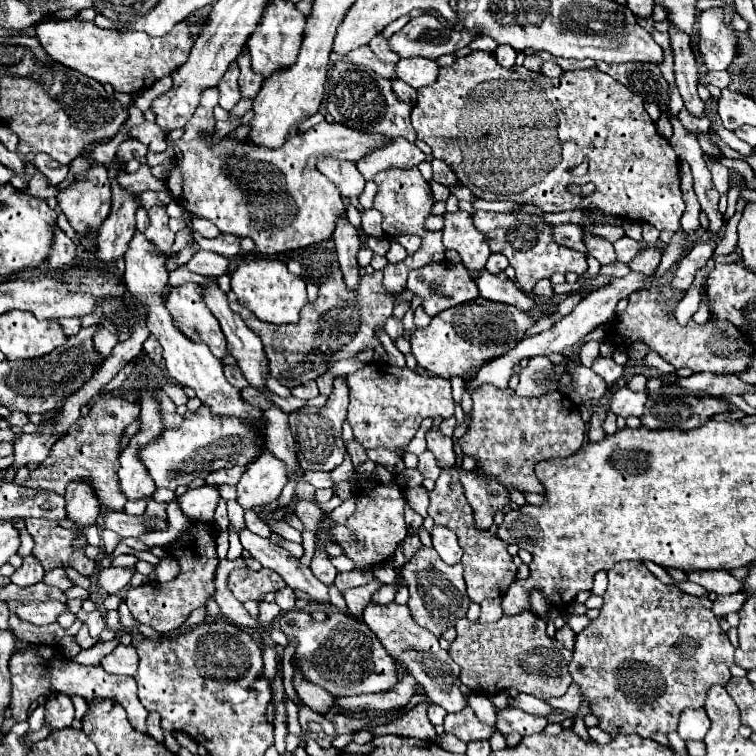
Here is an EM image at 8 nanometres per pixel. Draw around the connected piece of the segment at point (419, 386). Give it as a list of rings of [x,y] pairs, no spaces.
[[[369,363],[363,371],[347,375],[351,389],[351,403],[347,421],[353,427],[355,439],[365,449],[389,449],[407,445],[421,427],[421,421],[427,417],[449,419],[453,415],[453,397],[451,381],[443,377],[429,375],[427,371],[411,371],[407,367],[393,367],[387,363]]]

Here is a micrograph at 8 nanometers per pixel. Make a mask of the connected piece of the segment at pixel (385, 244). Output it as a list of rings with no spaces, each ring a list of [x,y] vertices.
[[[359,229],[359,237],[361,237],[361,241],[363,241],[369,249],[373,249],[375,255],[385,256],[390,248],[390,242],[386,237],[371,237],[371,235],[367,235],[363,229]]]

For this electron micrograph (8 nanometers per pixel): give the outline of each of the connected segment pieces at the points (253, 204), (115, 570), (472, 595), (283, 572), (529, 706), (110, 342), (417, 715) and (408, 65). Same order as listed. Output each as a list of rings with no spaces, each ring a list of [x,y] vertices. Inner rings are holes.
[[[217,87],[205,89],[199,107],[183,127],[183,137],[175,141],[183,157],[169,173],[167,189],[177,205],[183,205],[191,215],[213,221],[221,233],[251,237],[261,255],[287,253],[333,239],[337,217],[345,213],[345,205],[335,185],[317,171],[317,157],[331,155],[357,163],[359,157],[381,149],[381,145],[389,145],[393,139],[377,137],[377,133],[361,133],[341,123],[321,121],[307,133],[293,135],[281,149],[255,147],[229,137],[217,147],[211,147],[217,97]],[[203,131],[207,131],[207,137],[201,137]]]
[[[109,567],[109,569],[99,569],[99,585],[107,593],[119,593],[129,585],[133,577],[131,567]]]
[[[459,469],[441,471],[439,479],[435,481],[435,489],[429,493],[429,515],[435,519],[437,525],[445,525],[453,529],[459,537],[459,545],[463,547],[463,567],[465,567],[465,581],[467,581],[467,595],[471,601],[481,603],[483,599],[495,599],[505,595],[505,589],[515,581],[515,563],[507,551],[507,543],[499,537],[491,535],[491,531],[479,531],[473,523],[473,509],[465,499],[463,485],[459,483]]]
[[[241,529],[239,539],[241,539],[243,549],[247,549],[251,557],[257,559],[263,567],[279,573],[283,581],[287,583],[287,587],[309,593],[309,597],[315,599],[317,603],[329,603],[327,585],[323,585],[311,573],[311,569],[305,567],[299,559],[295,559],[289,551],[285,551],[283,547],[277,547],[269,539],[263,539],[251,533],[249,529]]]
[[[525,693],[517,695],[515,699],[509,699],[507,707],[517,707],[517,709],[523,709],[525,713],[541,715],[541,717],[547,717],[547,715],[553,711],[553,707],[551,707],[551,705],[547,705],[545,701],[541,701],[541,699],[533,697],[533,695],[525,695]]]
[[[99,323],[99,331],[93,335],[93,345],[97,345],[97,351],[101,353],[101,361],[105,361],[105,359],[111,355],[113,347],[115,347],[117,343],[119,343],[117,333],[105,329],[105,327]]]
[[[419,703],[403,719],[395,719],[389,725],[371,729],[371,733],[377,733],[377,735],[395,733],[395,735],[415,737],[415,739],[425,739],[425,741],[435,741],[435,737],[437,737],[431,721],[427,717],[427,703]]]
[[[409,57],[397,63],[397,75],[401,81],[411,85],[413,89],[421,89],[431,85],[437,79],[439,65],[433,59],[425,57]]]

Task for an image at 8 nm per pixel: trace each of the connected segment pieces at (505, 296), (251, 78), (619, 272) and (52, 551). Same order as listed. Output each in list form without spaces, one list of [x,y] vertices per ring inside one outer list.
[[[481,271],[481,277],[477,279],[477,287],[483,299],[515,305],[525,313],[531,313],[535,309],[533,299],[527,297],[503,271],[497,275],[491,275],[489,271]]]
[[[243,49],[239,59],[239,69],[241,69],[241,77],[239,77],[239,91],[241,91],[241,99],[253,99],[259,89],[261,89],[261,83],[263,83],[263,77],[261,75],[253,75],[251,73],[251,61],[249,61],[249,51]]]
[[[613,263],[609,267],[601,267],[601,275],[609,275],[609,277],[625,277],[631,269],[629,267],[623,267],[621,263]]]
[[[27,519],[25,523],[35,541],[31,555],[43,565],[45,571],[71,567],[85,577],[97,573],[97,561],[89,559],[83,549],[73,549],[73,537],[77,537],[75,529],[63,529],[57,521],[49,519]]]

